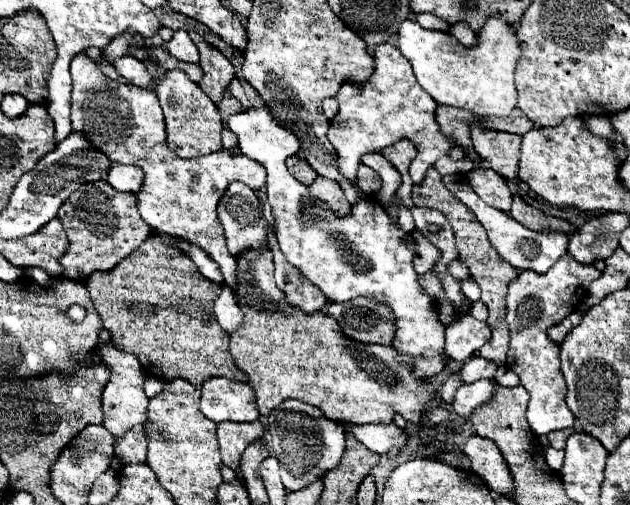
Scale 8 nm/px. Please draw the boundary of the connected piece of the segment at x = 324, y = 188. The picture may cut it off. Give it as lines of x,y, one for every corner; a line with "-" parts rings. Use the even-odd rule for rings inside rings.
318,176
318,178
314,180
314,184
310,186
310,194
312,194
316,200
324,202
326,208
330,208
332,212
336,212
338,216
348,216
348,214
350,214
350,208
352,208
352,206
350,206
350,202
344,198
342,188
340,188
334,180

